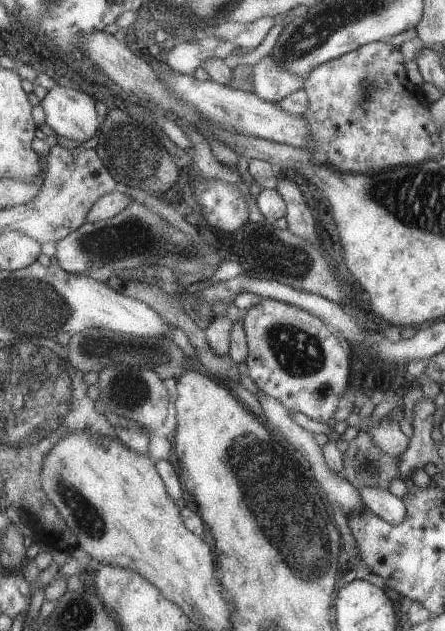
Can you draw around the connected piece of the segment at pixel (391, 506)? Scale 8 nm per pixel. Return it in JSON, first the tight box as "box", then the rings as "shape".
{"box":[357,487,405,524],"shape":[[[361,487],[357,489],[361,503],[380,519],[391,524],[402,521],[405,507],[400,498],[390,494],[387,489]]]}

